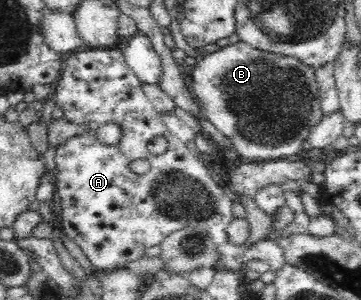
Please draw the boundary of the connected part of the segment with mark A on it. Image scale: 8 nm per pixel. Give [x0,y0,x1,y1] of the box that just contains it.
[53,47,286,273]

